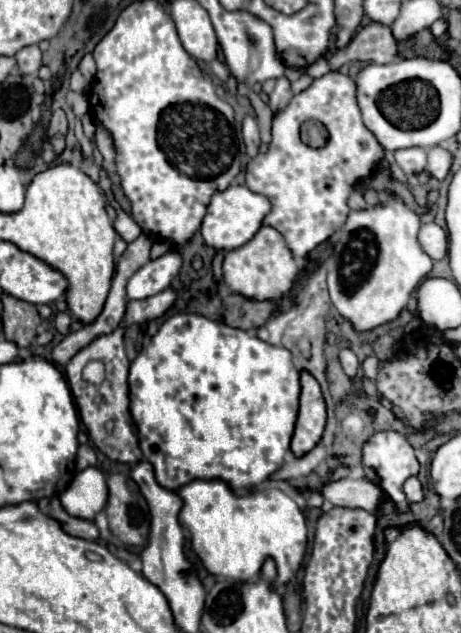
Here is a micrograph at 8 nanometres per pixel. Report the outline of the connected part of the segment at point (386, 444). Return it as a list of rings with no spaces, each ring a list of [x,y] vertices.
[[[378,432],[372,438],[368,438],[362,448],[362,468],[368,480],[378,484],[384,490],[382,502],[390,502],[398,514],[410,512],[410,502],[402,490],[402,484],[406,478],[418,474],[420,464],[416,462],[414,448],[408,444],[408,440],[398,432]]]

